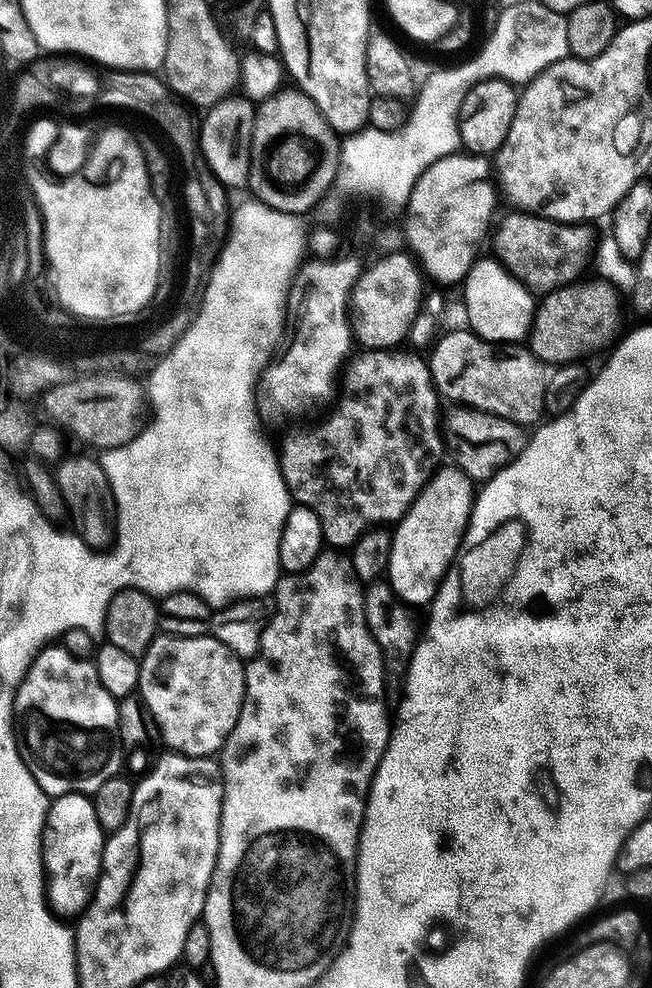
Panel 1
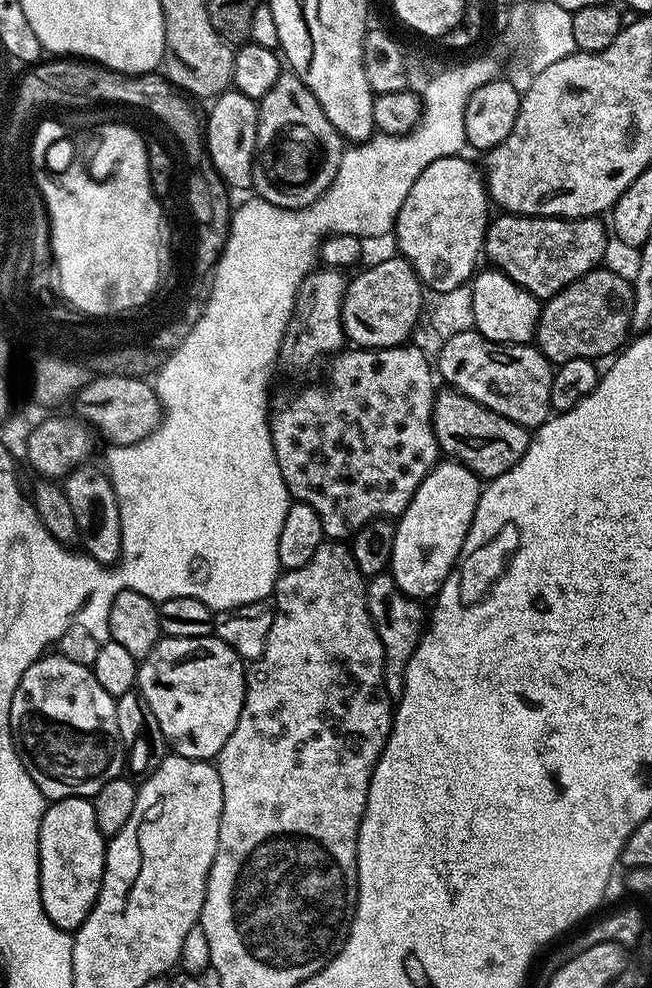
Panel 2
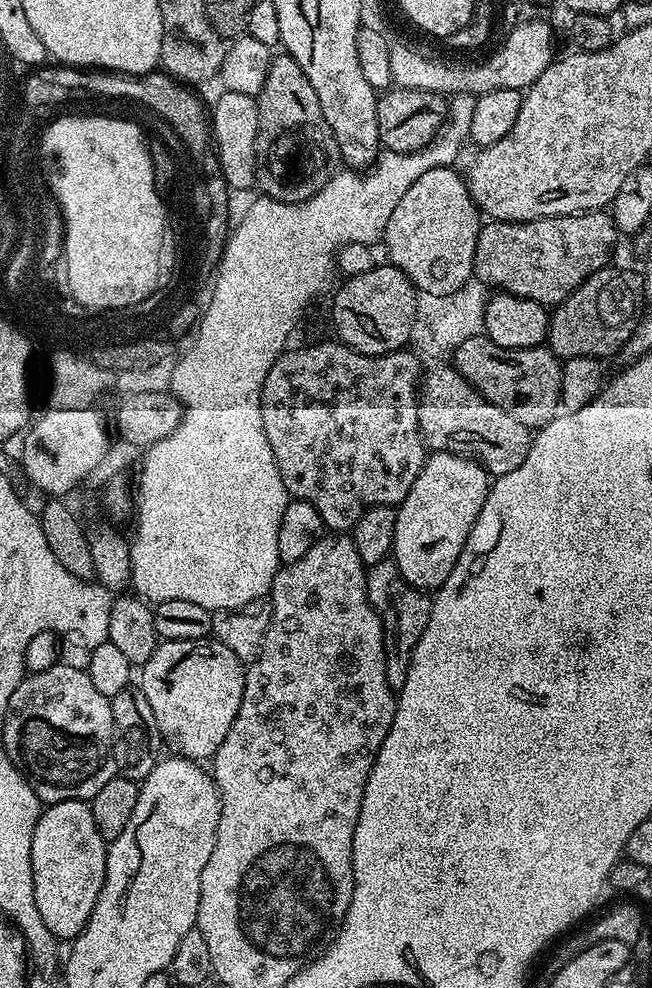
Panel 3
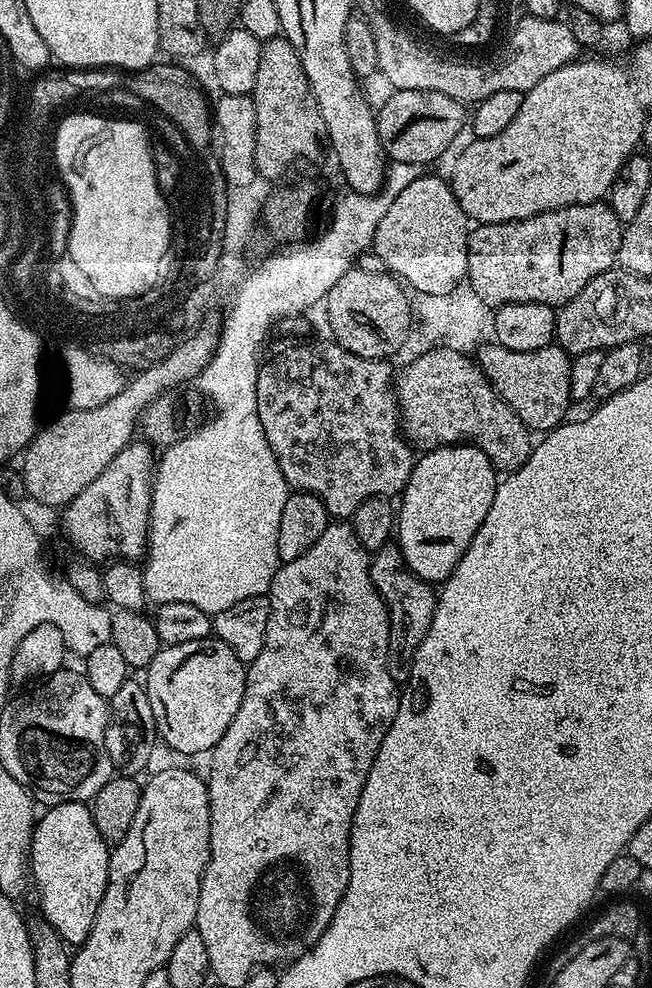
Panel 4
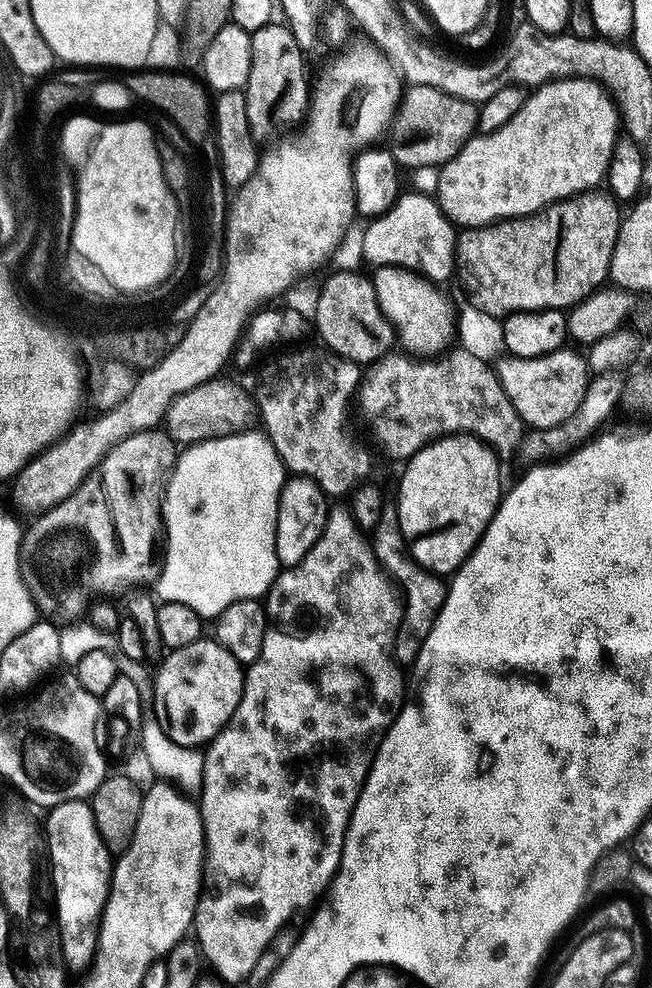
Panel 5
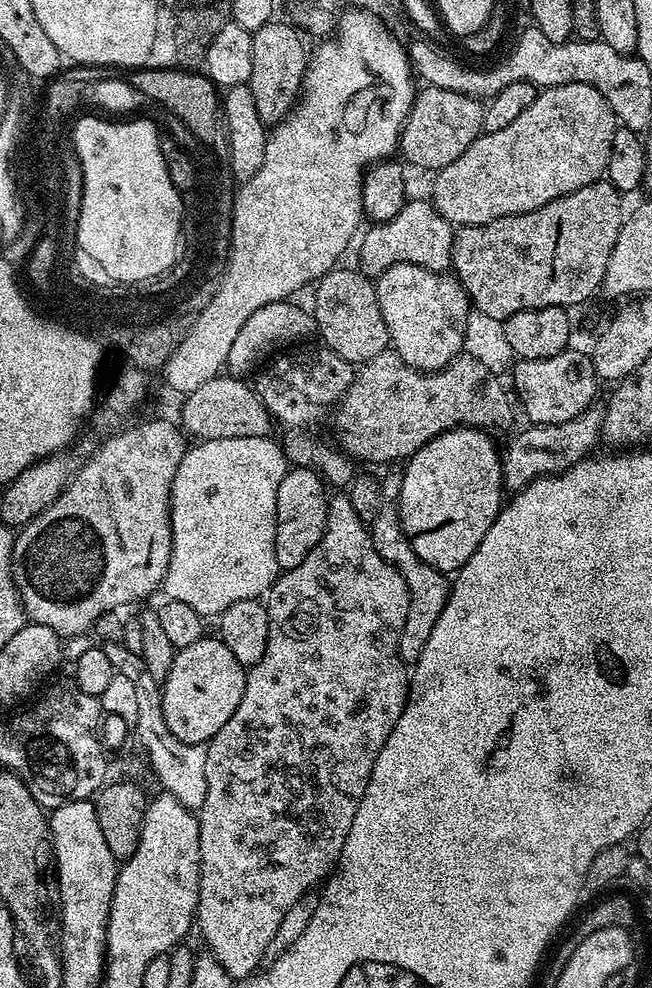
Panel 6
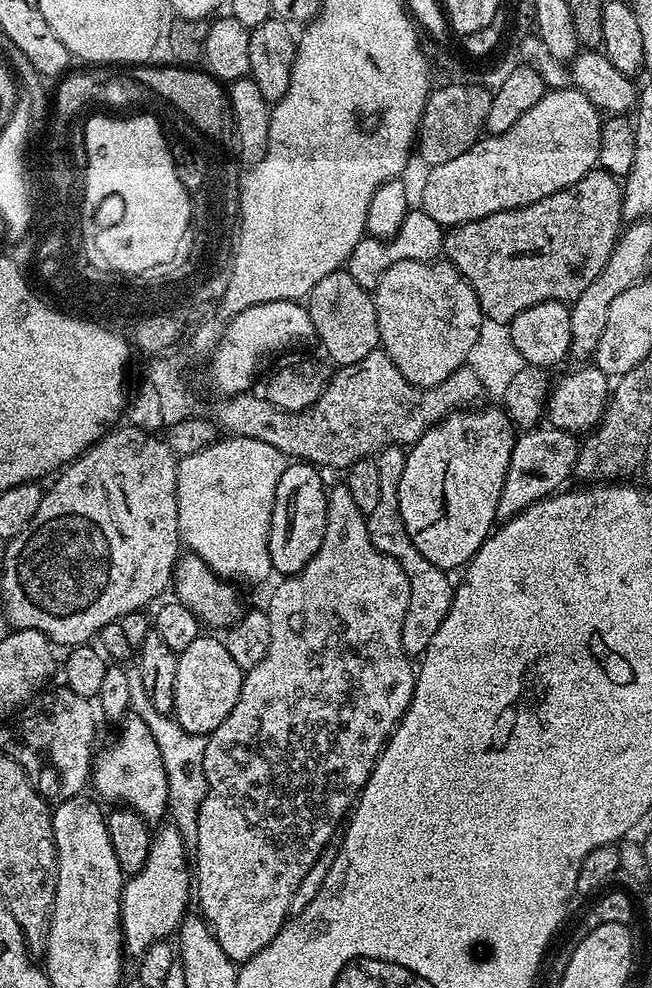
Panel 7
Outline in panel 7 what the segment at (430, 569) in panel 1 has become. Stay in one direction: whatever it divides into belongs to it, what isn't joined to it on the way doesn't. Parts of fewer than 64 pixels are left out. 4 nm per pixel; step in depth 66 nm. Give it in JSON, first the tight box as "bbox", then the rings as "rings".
{"bbox":[398,407,517,570],"rings":[[[484,407],[454,411],[445,420],[436,423],[429,432],[422,434],[418,443],[407,449],[406,470],[402,470],[402,482],[398,486],[398,506],[406,534],[410,534],[414,546],[418,546],[425,558],[445,570],[463,569],[473,554],[484,545],[497,523],[495,510],[498,496],[517,437],[514,435],[514,425],[503,407]]]}

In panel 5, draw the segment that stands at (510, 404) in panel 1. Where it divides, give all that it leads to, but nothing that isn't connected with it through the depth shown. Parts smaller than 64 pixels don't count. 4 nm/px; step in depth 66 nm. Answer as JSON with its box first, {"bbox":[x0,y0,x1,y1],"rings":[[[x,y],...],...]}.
{"bbox":[495,346,590,429],"rings":[[[565,346],[538,358],[504,354],[495,361],[496,377],[500,379],[502,390],[506,390],[514,410],[529,429],[556,427],[578,410],[586,394],[590,371],[587,359],[571,347]]]}

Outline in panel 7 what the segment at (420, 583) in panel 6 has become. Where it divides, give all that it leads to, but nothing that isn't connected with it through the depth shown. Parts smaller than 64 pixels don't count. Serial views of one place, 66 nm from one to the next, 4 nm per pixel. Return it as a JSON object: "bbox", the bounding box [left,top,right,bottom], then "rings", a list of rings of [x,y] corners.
{"bbox":[366,446,454,658],"rings":[[[400,446],[383,448],[376,453],[374,459],[378,466],[382,491],[377,508],[370,510],[366,515],[370,542],[374,542],[381,554],[394,558],[394,562],[398,562],[398,566],[406,570],[406,578],[410,578],[410,602],[406,606],[406,618],[402,618],[402,650],[410,658],[419,658],[430,646],[438,626],[442,626],[442,622],[448,617],[454,584],[453,581],[448,581],[449,573],[425,558],[418,546],[414,546],[410,534],[406,534],[406,526],[402,522],[398,506],[398,486],[402,482],[402,470],[406,470],[407,457],[407,451]]]}

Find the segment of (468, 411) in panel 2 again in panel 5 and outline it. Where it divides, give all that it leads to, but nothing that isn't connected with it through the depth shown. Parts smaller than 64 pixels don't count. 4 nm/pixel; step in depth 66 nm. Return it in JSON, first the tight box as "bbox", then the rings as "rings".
{"bbox":[358,346,526,462],"rings":[[[459,346],[453,347],[447,354],[435,357],[434,362],[413,358],[408,354],[396,355],[389,354],[375,361],[363,373],[358,389],[358,408],[360,404],[360,412],[368,419],[377,446],[390,459],[407,461],[408,457],[431,444],[433,440],[457,434],[477,436],[504,462],[521,451],[526,425],[514,410],[506,390],[502,390],[500,379],[496,377],[496,369],[489,361],[478,358],[470,354],[470,350]]]}

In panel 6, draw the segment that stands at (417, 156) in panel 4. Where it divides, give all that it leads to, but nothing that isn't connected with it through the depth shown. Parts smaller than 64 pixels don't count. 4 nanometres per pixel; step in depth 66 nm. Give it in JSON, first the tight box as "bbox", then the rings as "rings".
{"bbox":[398,85,485,172],"rings":[[[423,85],[421,89],[413,97],[412,108],[401,129],[398,150],[410,166],[437,172],[454,162],[483,133],[485,105],[479,97],[462,92],[430,85]]]}

